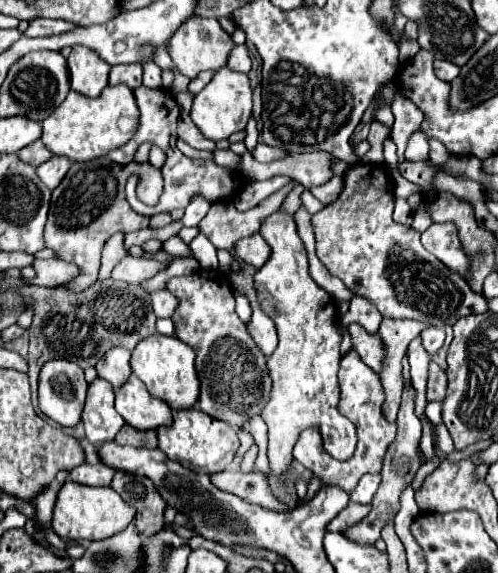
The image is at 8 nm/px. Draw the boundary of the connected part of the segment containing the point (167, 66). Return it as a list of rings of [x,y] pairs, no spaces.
[[[165,44],[155,46],[155,50],[153,50],[153,60],[155,60],[163,70],[173,70],[173,68],[175,68],[173,62],[171,62],[171,56],[167,54],[167,46],[165,46]]]

